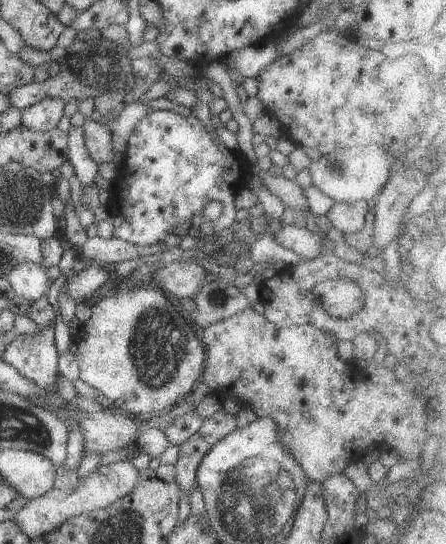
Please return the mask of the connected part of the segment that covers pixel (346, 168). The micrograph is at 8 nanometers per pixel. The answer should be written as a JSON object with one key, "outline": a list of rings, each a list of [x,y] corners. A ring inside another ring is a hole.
{"outline":[[[379,145],[339,148],[313,162],[310,174],[314,184],[325,193],[335,196],[338,202],[375,200],[390,178],[389,172],[394,161],[398,162]]]}

